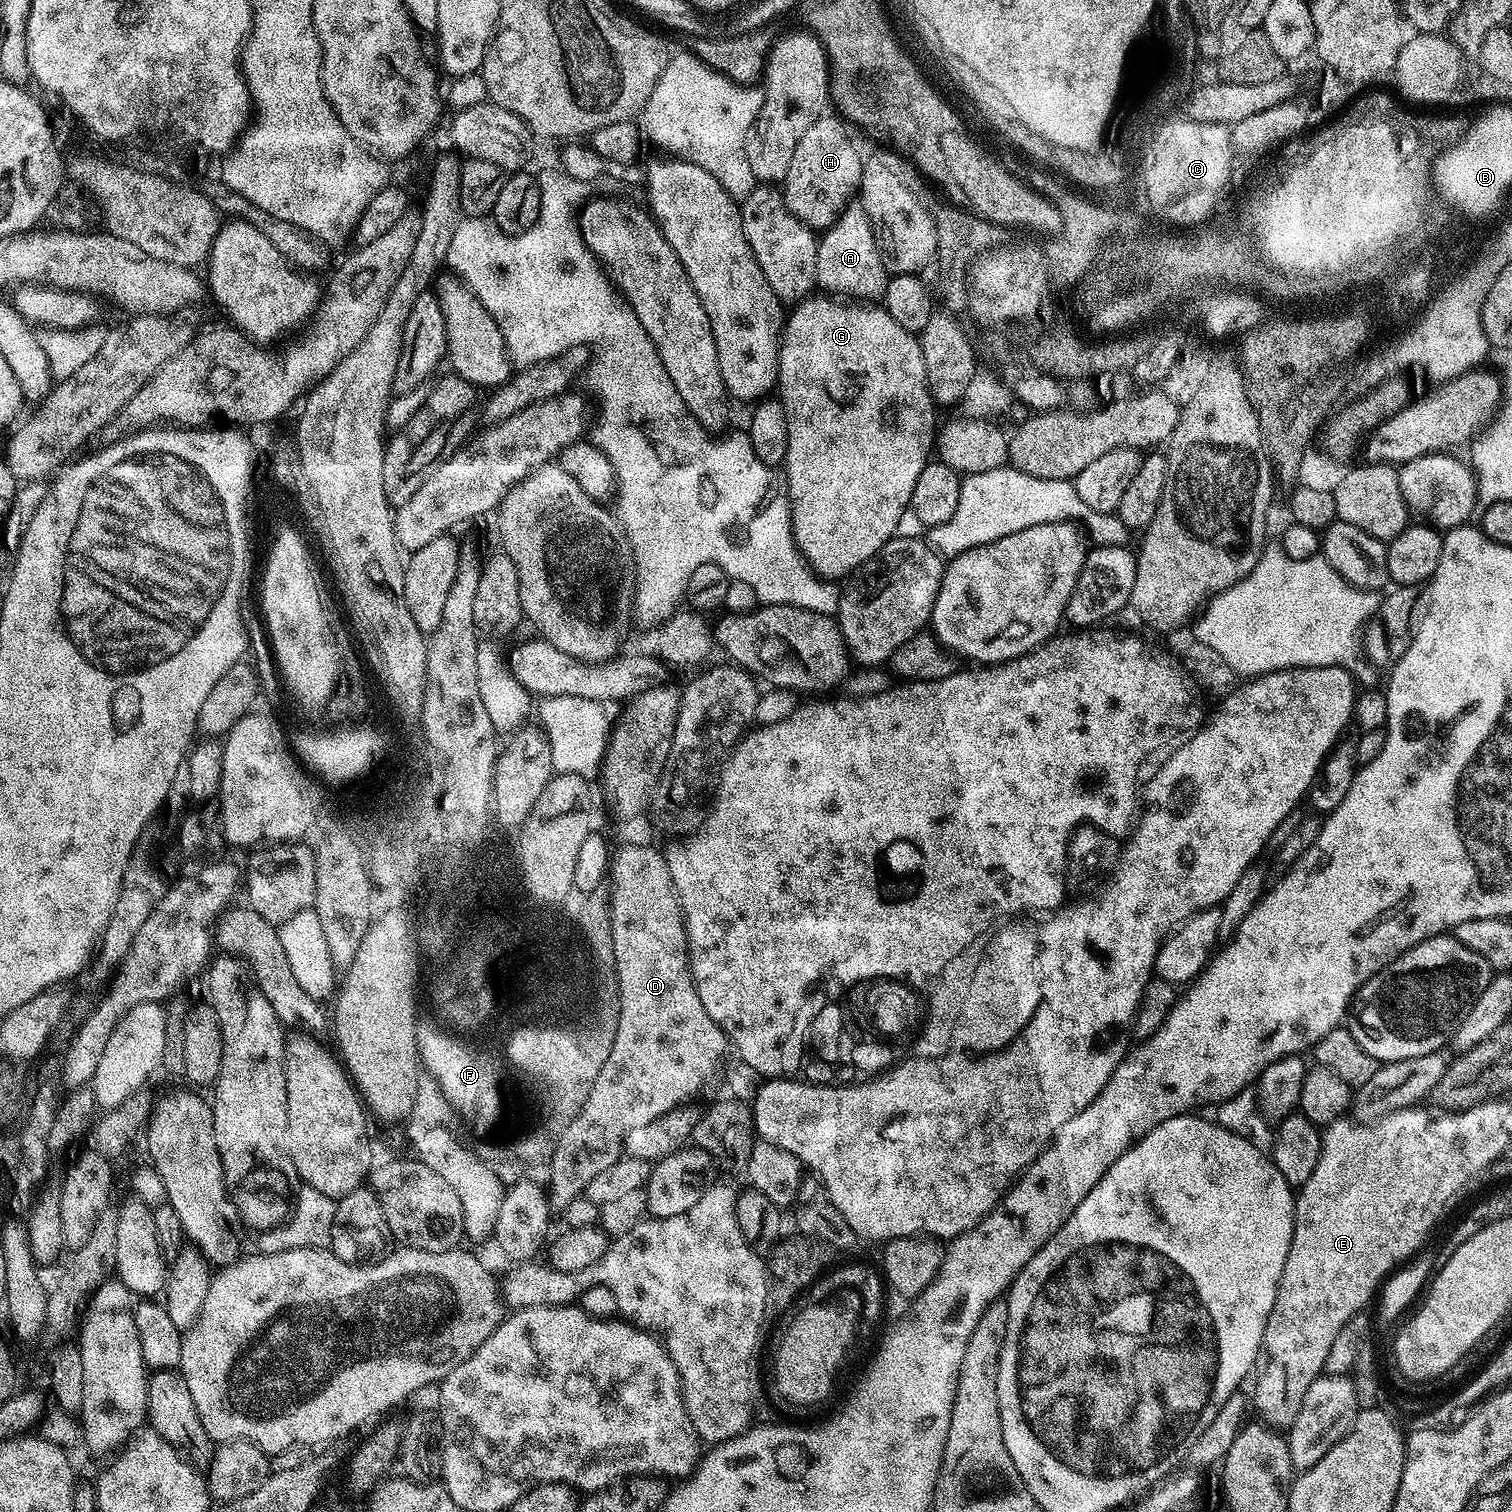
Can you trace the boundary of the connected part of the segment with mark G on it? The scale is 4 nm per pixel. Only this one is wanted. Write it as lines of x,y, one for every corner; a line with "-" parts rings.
813,294
799,301
793,308
796,309
793,312
791,309
787,313
780,338
778,398
784,404
788,423
788,441
782,475
788,486
788,501
792,503
792,529
796,545
800,547
804,559
808,561
808,565
817,576
829,582
836,582
839,581
839,576
852,571
855,573
863,568
868,561
879,554
888,540
897,535
896,527
899,526
904,511
906,514
912,503
915,483
918,482
919,475
929,464
934,452
938,435
938,423
936,424
938,408
928,388
926,361
922,359
922,346
919,339
913,333
902,330
902,326
898,326
898,322
890,318
890,314
883,306
877,306
872,302
845,302
828,294

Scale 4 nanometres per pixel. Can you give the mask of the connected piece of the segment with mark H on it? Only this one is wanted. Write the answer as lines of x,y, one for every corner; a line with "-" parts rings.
839,115
819,116
814,126
802,134
790,170
786,170
786,178
782,181
786,206
810,229
830,227
859,193
864,161
848,131
849,125

